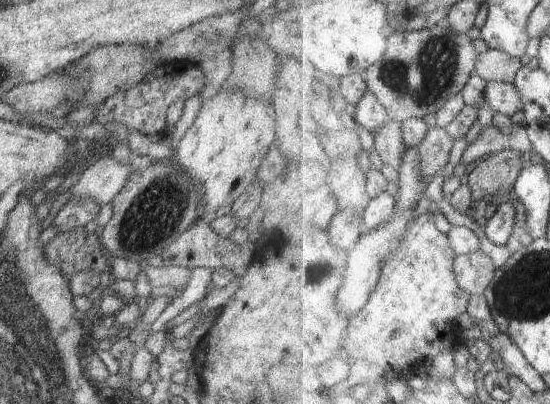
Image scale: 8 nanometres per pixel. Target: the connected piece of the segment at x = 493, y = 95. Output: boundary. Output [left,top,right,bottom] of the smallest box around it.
[484,81,524,117]

